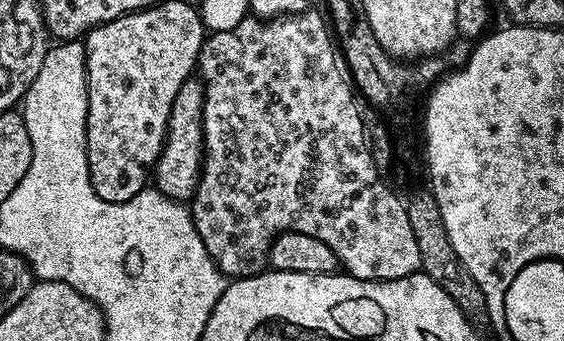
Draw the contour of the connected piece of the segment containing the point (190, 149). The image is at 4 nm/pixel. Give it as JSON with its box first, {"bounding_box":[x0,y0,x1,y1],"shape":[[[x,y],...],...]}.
{"bounding_box":[151,75,205,203],"shape":[[[190,75],[179,87],[175,103],[171,103],[169,130],[165,136],[165,146],[151,174],[155,188],[164,197],[180,203],[192,202],[197,184],[201,178],[201,167],[205,159],[205,132],[203,131],[203,107],[205,106],[205,84],[200,76]]]}

